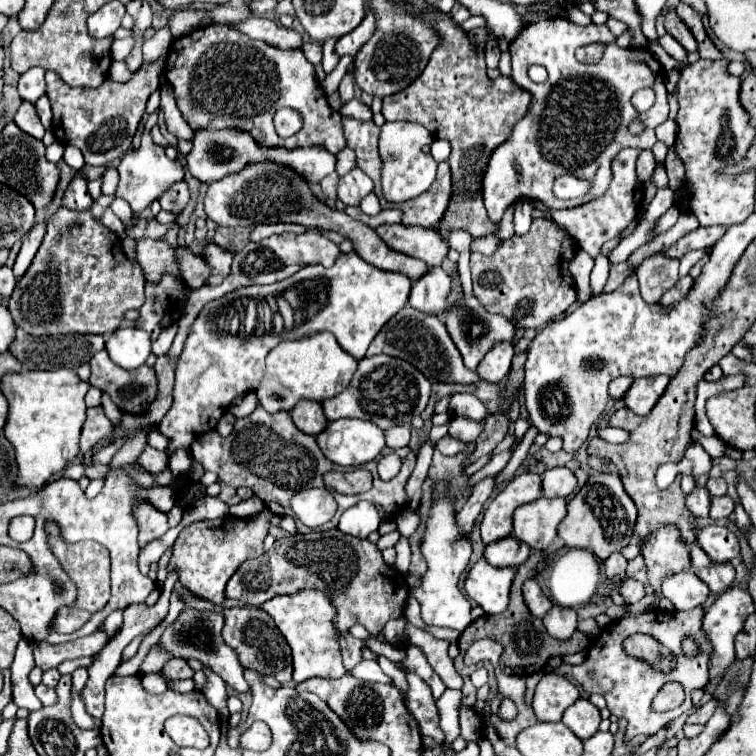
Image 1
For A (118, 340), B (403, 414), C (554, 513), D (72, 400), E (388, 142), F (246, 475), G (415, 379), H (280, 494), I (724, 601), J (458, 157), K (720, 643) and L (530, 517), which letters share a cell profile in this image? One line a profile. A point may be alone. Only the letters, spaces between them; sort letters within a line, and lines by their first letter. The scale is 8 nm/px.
A
B G
C L
D
E
F H
I K
J

